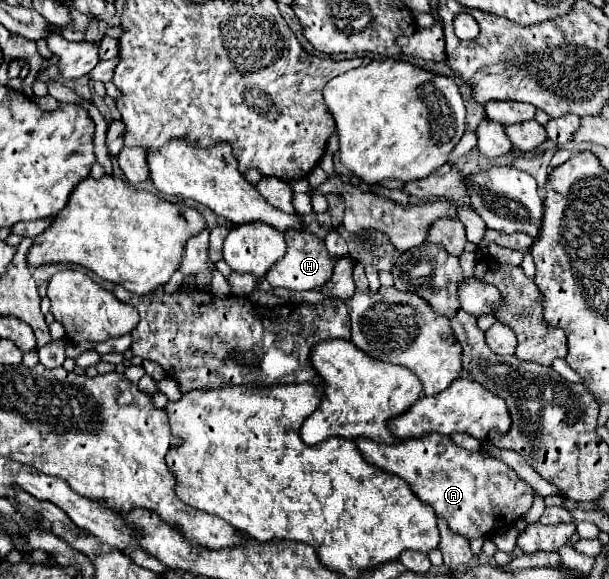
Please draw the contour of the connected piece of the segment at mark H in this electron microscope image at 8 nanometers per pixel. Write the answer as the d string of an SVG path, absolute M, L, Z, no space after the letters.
M288 229L284 235L286 235L288 251L276 265L270 267L270 271L266 273L266 281L272 287L282 287L282 289L292 289L292 291L308 291L308 289L322 287L332 277L332 269L338 257L330 257L324 241L320 241L310 231Z

